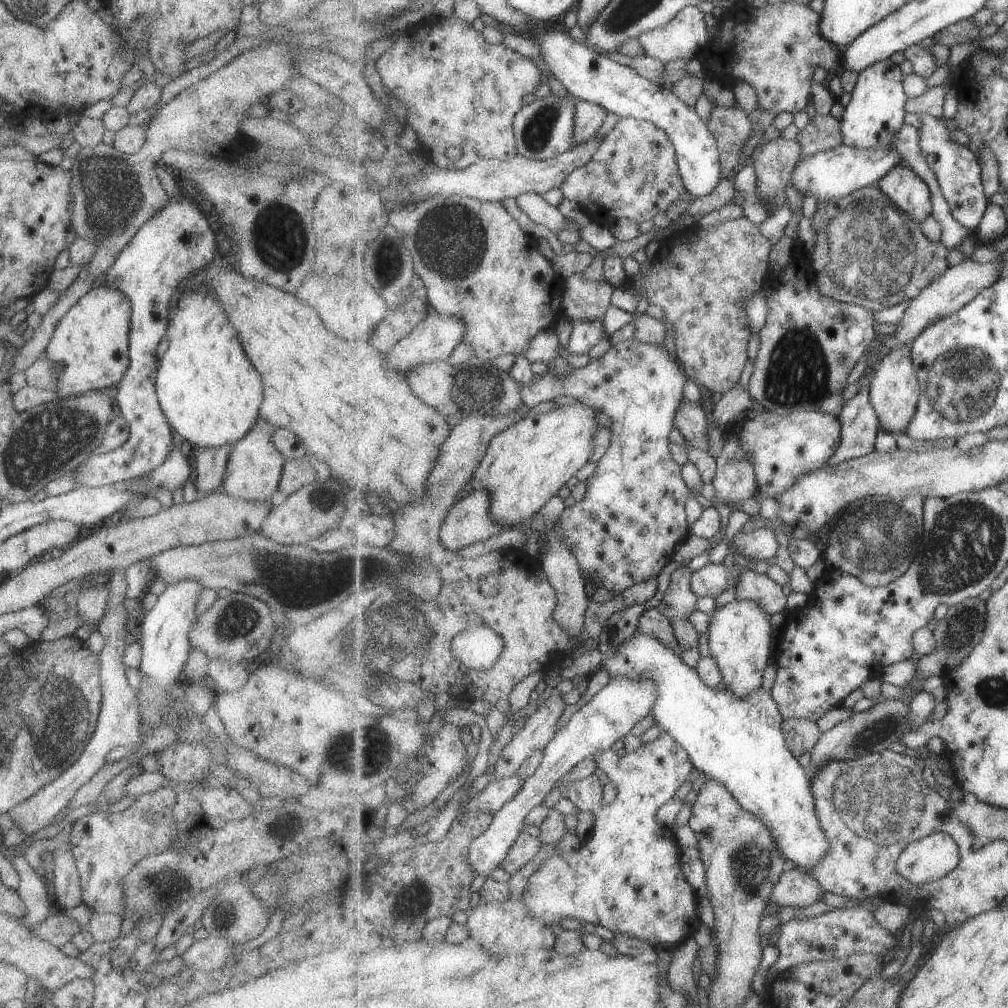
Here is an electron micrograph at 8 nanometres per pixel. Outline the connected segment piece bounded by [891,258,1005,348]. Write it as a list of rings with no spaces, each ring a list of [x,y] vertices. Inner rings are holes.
[[[966,258],[957,266],[951,266],[937,282],[926,286],[917,298],[911,300],[909,308],[905,311],[900,327],[893,336],[891,348],[912,344],[932,322],[943,317],[955,314],[965,305],[968,305],[982,290],[993,286],[1001,278],[1005,262],[997,258],[991,262],[975,262],[973,258]]]

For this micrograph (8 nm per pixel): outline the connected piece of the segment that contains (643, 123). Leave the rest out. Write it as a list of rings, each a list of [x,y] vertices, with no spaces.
[[[621,117],[604,138],[593,160],[580,169],[574,170],[560,187],[565,199],[577,202],[587,208],[587,211],[595,212],[595,206],[597,206],[599,214],[605,214],[603,210],[611,210],[615,212],[613,218],[617,220],[628,218],[636,224],[645,220],[654,220],[658,214],[669,210],[671,204],[679,200],[683,194],[686,194],[685,199],[692,199],[688,194],[684,175],[681,174],[675,144],[671,142],[669,134],[655,126],[653,122],[634,117]]]

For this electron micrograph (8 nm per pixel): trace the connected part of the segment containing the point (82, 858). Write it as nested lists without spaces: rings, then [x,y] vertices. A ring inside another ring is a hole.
[[[158,789],[135,797],[133,804],[121,812],[92,812],[73,823],[70,833],[70,852],[78,870],[82,904],[97,913],[112,913],[122,920],[125,918],[123,916],[125,906],[123,906],[123,898],[121,898],[123,894],[121,894],[121,886],[119,886],[121,876],[125,876],[135,862],[141,861],[151,854],[156,856],[159,852],[169,848],[171,838],[175,836],[176,824],[172,814],[175,802],[176,793],[172,789]]]

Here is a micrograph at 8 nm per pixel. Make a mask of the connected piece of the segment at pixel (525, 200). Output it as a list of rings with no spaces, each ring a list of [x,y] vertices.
[[[526,192],[516,198],[520,209],[533,220],[535,224],[549,228],[553,234],[565,229],[565,215],[559,210],[559,207],[551,206],[542,194],[536,192]]]

